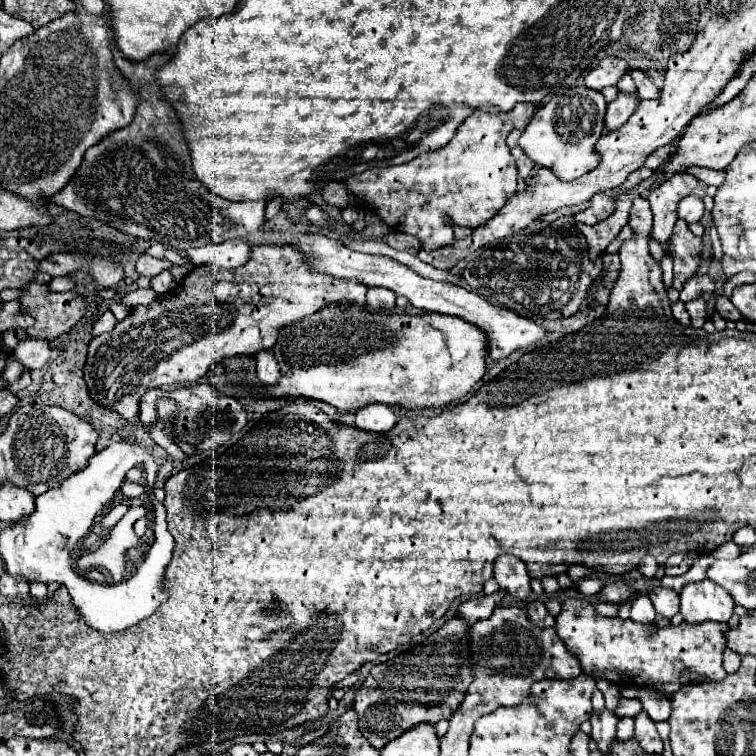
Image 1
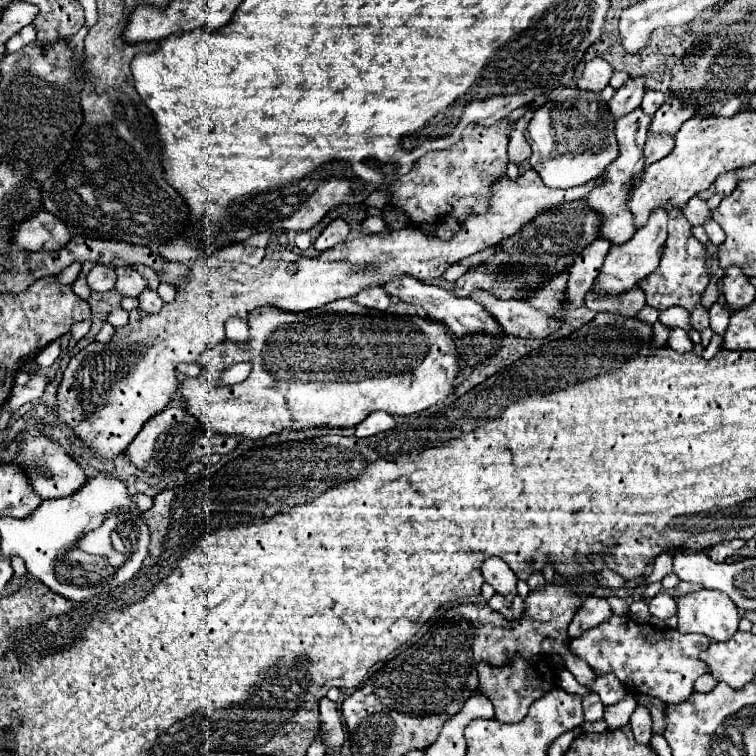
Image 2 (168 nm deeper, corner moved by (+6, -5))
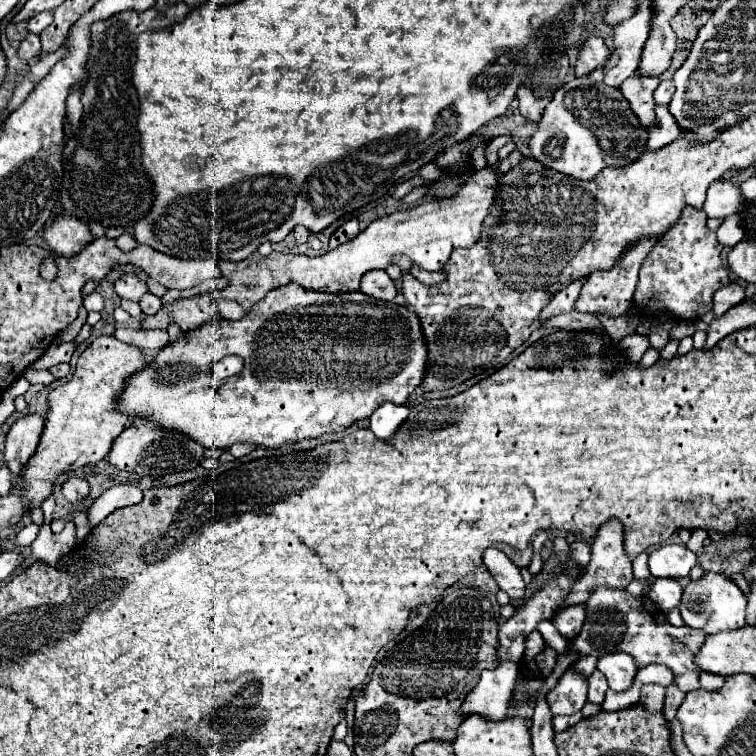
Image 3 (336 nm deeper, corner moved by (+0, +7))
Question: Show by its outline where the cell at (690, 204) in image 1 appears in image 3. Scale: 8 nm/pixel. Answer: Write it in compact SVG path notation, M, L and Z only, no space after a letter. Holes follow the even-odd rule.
M717 180L707 190L707 200L703 204L703 210L709 218L725 218L739 210L743 196L739 188L727 180Z

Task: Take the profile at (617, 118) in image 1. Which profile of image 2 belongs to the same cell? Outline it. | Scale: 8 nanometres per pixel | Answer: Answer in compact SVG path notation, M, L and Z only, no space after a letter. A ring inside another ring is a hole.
M629 78L617 92L615 96L609 100L609 110L615 118L621 118L629 112L633 112L633 108L637 108L643 100L645 94L645 82L643 78Z

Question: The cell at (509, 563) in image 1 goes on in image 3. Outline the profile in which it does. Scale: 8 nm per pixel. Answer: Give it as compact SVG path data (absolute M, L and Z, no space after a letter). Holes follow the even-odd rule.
M487 548L483 554L483 562L487 570L493 574L495 582L501 590L509 594L511 600L523 600L525 598L525 582L521 578L519 568L497 548Z

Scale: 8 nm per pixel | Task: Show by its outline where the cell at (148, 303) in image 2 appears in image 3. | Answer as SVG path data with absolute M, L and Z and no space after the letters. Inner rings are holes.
M147 292L147 294L143 296L143 300L141 300L141 310L143 310L143 314L157 314L157 312L161 310L161 306L163 306L163 300L161 300L159 296L151 294L151 292Z

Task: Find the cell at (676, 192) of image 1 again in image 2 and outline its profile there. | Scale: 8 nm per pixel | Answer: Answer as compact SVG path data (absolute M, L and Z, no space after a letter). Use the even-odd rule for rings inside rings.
M657 208L651 214L645 228L637 230L631 240L627 240L621 246L611 246L611 250L609 250L609 254L601 266L601 272L599 272L597 280L593 282L593 292L605 294L605 296L619 296L619 294L629 292L641 278L649 276L657 268L665 240L667 240L667 210Z

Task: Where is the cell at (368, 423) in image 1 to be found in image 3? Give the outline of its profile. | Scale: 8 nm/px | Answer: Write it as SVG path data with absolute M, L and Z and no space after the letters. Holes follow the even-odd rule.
M393 402L381 404L371 416L369 416L369 428L373 434L381 440L387 440L393 436L393 432L401 426L401 422L409 416L407 406L397 406Z

